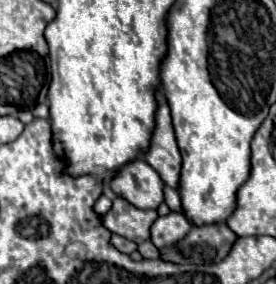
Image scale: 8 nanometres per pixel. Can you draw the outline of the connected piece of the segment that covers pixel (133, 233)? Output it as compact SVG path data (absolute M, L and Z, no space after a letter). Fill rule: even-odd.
M116 197L112 209L102 217L102 223L112 233L122 235L134 243L142 243L150 239L150 225L156 217L158 213L154 209L138 209L126 199Z

